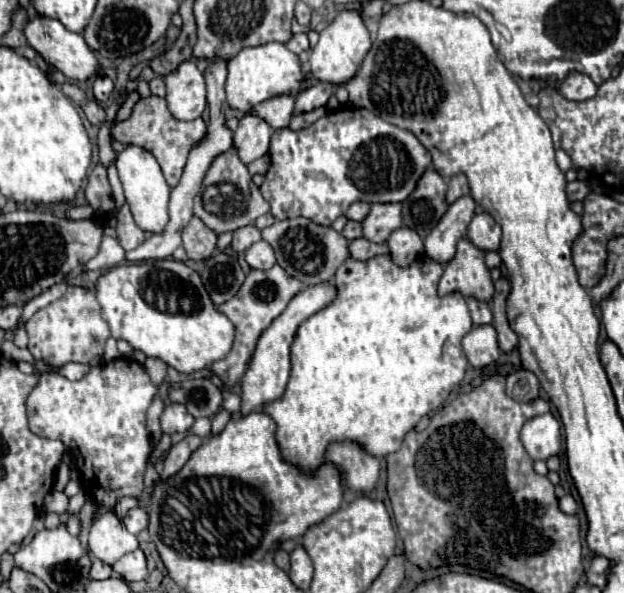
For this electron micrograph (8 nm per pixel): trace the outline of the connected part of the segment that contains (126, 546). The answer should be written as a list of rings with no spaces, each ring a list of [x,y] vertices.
[[[101,511],[89,529],[91,553],[107,565],[115,565],[125,553],[139,547],[137,537],[131,535],[113,511]]]

